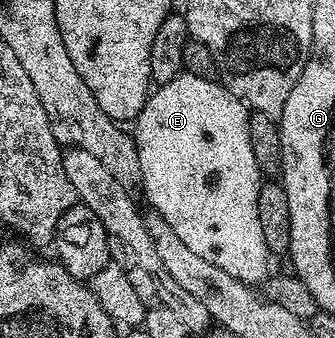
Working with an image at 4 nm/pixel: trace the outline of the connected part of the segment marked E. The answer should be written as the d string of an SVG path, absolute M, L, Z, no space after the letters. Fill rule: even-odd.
M181 74L167 84L158 85L147 97L141 114L133 122L133 128L135 128L133 135L135 149L139 155L139 176L141 181L143 180L144 190L147 191L150 207L158 212L161 218L165 218L165 222L169 222L169 226L173 226L173 234L177 234L177 238L181 238L181 242L185 242L185 246L189 246L189 250L193 250L193 254L205 258L205 262L213 262L213 266L225 270L225 274L233 274L233 278L237 278L242 284L258 286L259 283L262 285L268 279L269 253L265 246L265 238L261 234L261 218L257 218L257 194L261 177L259 177L259 160L255 157L255 144L251 141L251 124L247 121L247 116L249 117L247 105L238 100L218 79L206 80Z

